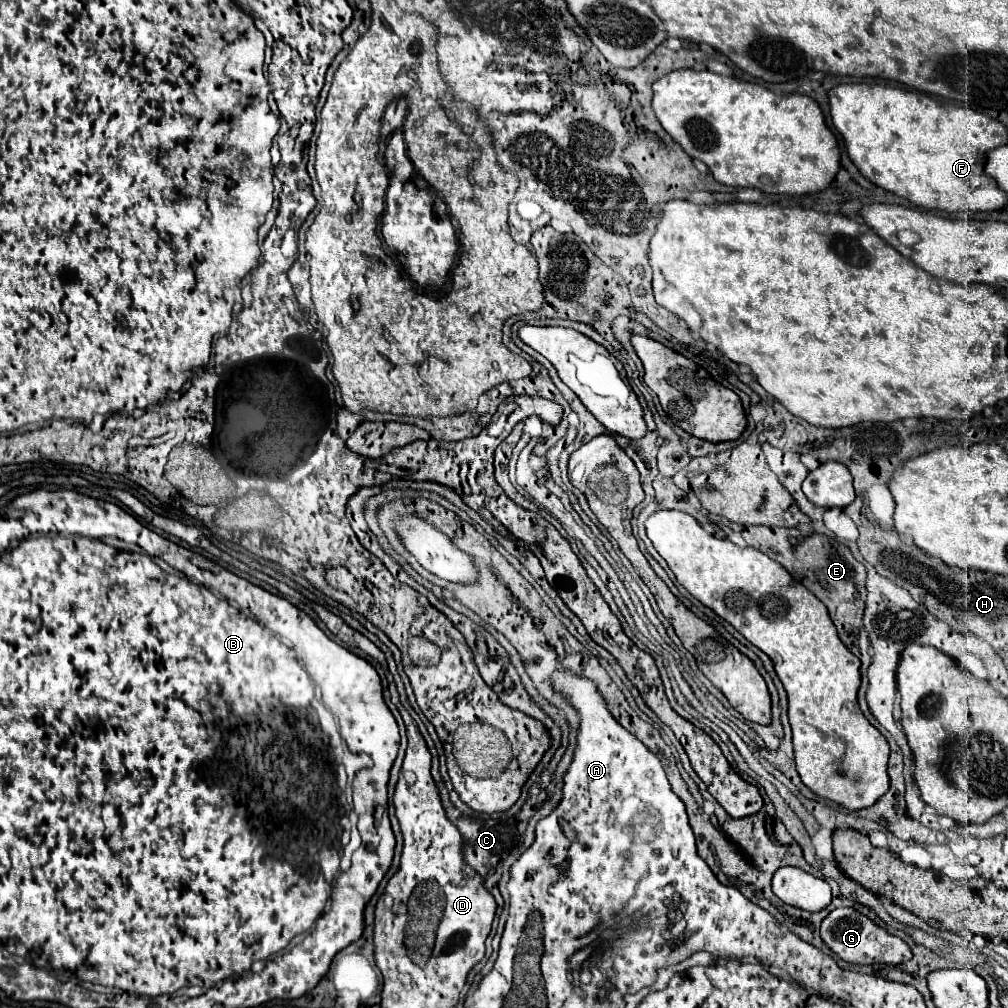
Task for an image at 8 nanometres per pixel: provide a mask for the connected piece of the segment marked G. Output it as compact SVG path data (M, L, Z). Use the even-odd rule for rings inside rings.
M850 907L834 909L822 921L820 937L830 947L830 951L836 953L840 959L844 959L848 963L858 963L858 965L876 965L876 963L878 965L898 965L898 963L908 961L912 955L910 947L902 939L886 933L882 927L874 925L866 915L862 915Z

